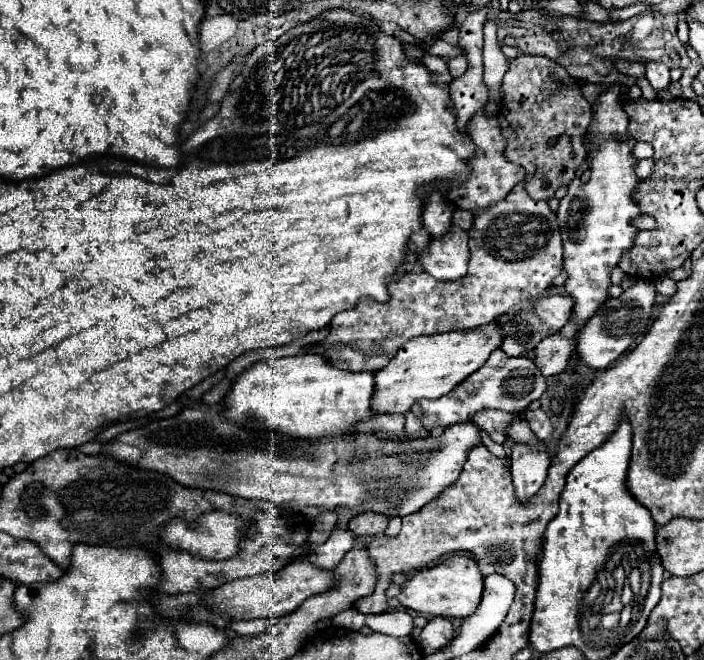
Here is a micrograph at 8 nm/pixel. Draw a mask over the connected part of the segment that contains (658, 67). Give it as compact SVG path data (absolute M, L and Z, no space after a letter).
M647 62L645 68L647 68L645 76L651 82L653 90L659 92L659 90L667 88L667 84L671 82L671 78L669 78L669 68L665 64L661 64L661 62Z

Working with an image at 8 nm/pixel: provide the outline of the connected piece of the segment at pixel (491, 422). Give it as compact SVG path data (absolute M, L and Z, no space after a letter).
M479 412L479 416L475 416L473 422L479 424L479 428L485 428L489 432L499 430L499 432L505 434L511 420L513 420L513 416L507 414L507 412Z

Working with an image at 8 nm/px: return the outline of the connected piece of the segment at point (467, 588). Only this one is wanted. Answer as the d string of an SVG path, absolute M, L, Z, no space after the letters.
M455 554L455 556L449 556L447 560L407 578L407 582L401 586L397 600L401 602L401 606L421 612L421 614L443 616L443 618L447 618L447 616L465 618L477 610L481 594L483 594L483 578L481 578L479 566L469 556Z

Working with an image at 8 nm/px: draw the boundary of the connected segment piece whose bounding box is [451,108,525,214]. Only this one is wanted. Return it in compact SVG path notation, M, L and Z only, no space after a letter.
M483 108L477 110L467 124L467 136L471 136L471 142L475 144L475 156L471 158L471 180L463 184L463 188L455 188L451 194L455 194L455 204L459 208L477 214L479 210L487 208L491 202L503 200L511 192L511 188L523 180L525 172L523 166L517 166L507 158L503 158L505 140L503 134L499 132L497 116L489 118Z

